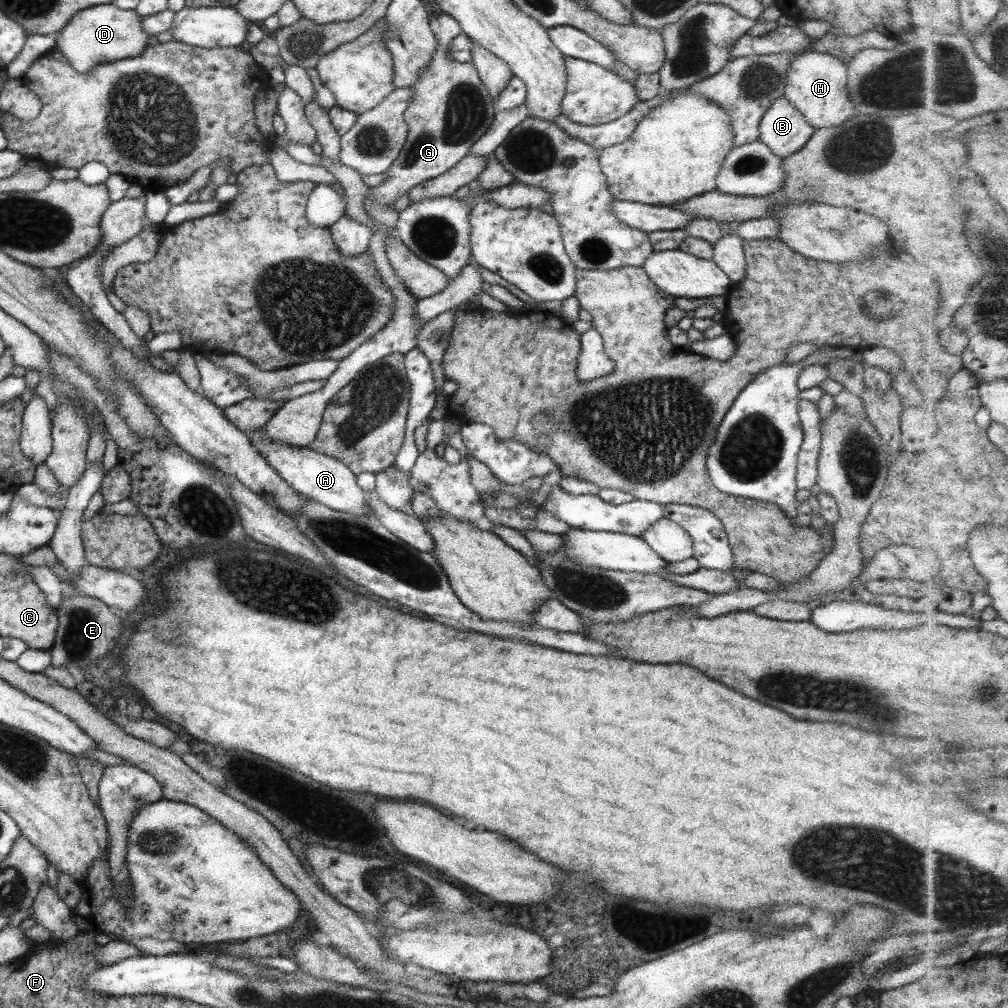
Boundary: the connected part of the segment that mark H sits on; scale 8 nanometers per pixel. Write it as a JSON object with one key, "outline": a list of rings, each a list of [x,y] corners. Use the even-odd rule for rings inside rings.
{"outline":[[[803,51],[794,56],[793,62],[786,67],[784,78],[783,97],[785,97],[804,117],[805,120],[815,129],[829,128],[840,125],[851,116],[856,115],[856,110],[848,101],[846,91],[846,65],[835,55],[815,51]]]}

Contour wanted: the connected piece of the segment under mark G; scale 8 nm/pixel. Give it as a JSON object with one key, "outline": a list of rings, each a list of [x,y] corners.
{"outline":[[[442,12],[430,18],[428,25],[436,38],[437,50],[431,54],[431,63],[420,71],[414,85],[409,88],[412,98],[403,113],[408,126],[404,145],[391,166],[388,166],[384,181],[368,187],[366,198],[375,200],[377,204],[391,205],[399,195],[420,182],[439,176],[455,166],[488,131],[497,111],[493,98],[473,66],[463,66],[447,59],[451,39],[461,33],[458,22]]]}

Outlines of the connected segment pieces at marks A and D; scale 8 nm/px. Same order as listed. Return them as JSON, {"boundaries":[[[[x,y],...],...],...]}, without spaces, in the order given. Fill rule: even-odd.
{"boundaries":[[[[263,429],[253,430],[249,437],[253,448],[258,450],[258,455],[300,496],[317,501],[331,510],[371,518],[370,510],[366,506],[366,492],[359,488],[355,483],[355,475],[341,461],[309,450],[307,447],[292,447],[270,441]]],[[[108,2],[76,12],[58,32],[54,48],[59,50],[73,70],[82,73],[99,64],[111,63],[123,58],[135,58],[152,41],[153,36],[143,30],[140,16],[134,10],[121,10]]]]}

